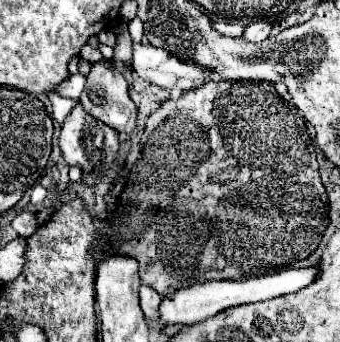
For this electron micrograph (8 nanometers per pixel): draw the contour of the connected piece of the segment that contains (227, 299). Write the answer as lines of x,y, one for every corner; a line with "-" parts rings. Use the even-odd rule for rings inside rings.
319,266
282,268
275,270
274,273
263,274
259,278
247,278
247,280
219,280
219,282
193,284
193,286
175,290
171,296
161,300
161,304
159,304
159,320
163,320
165,326
171,326
171,324
191,326
191,324
207,320
207,318
215,316
217,312
227,310
231,306
259,302
259,300
265,300
265,298
275,298
275,296
285,296
285,294
291,294
291,292
299,292
307,284
315,282
315,276
319,276

